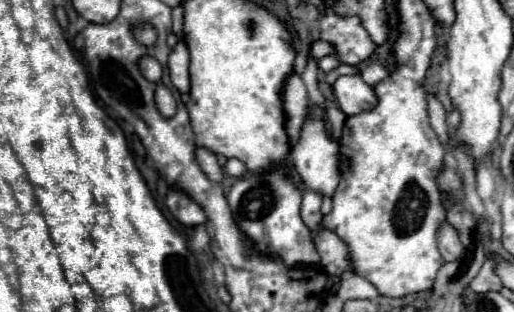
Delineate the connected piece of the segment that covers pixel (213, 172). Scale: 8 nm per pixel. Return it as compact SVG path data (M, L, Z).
M198 148L198 150L196 150L196 160L198 160L198 164L200 164L202 172L204 172L204 174L206 174L206 176L208 176L212 182L222 184L222 180L224 180L222 168L220 168L220 164L218 164L216 156L214 156L210 150Z

